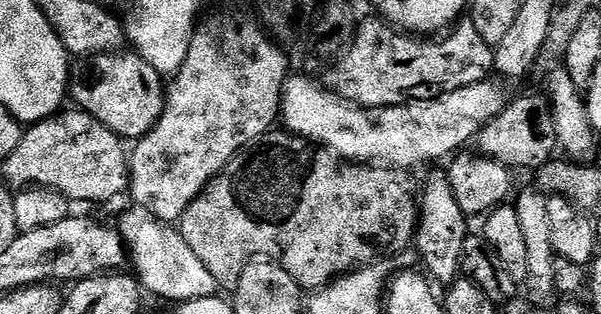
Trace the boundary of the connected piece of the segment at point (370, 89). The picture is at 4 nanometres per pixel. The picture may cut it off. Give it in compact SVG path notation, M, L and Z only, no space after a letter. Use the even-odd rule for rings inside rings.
M374 19L360 23L353 43L325 79L332 92L361 108L395 108L416 98L435 98L440 93L479 84L495 72L495 49L487 45L470 22L460 23L447 34L452 36L444 35L444 40L439 41L404 34L382 19Z

